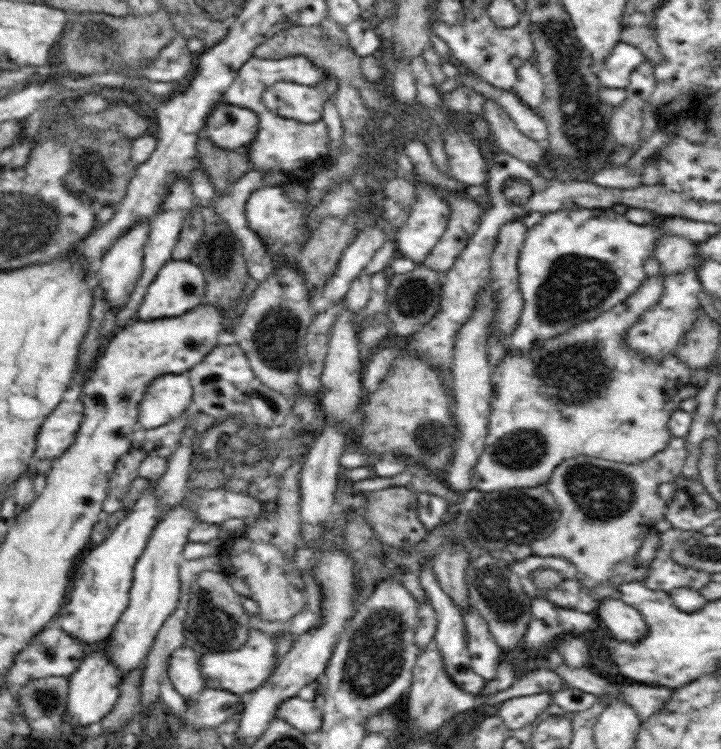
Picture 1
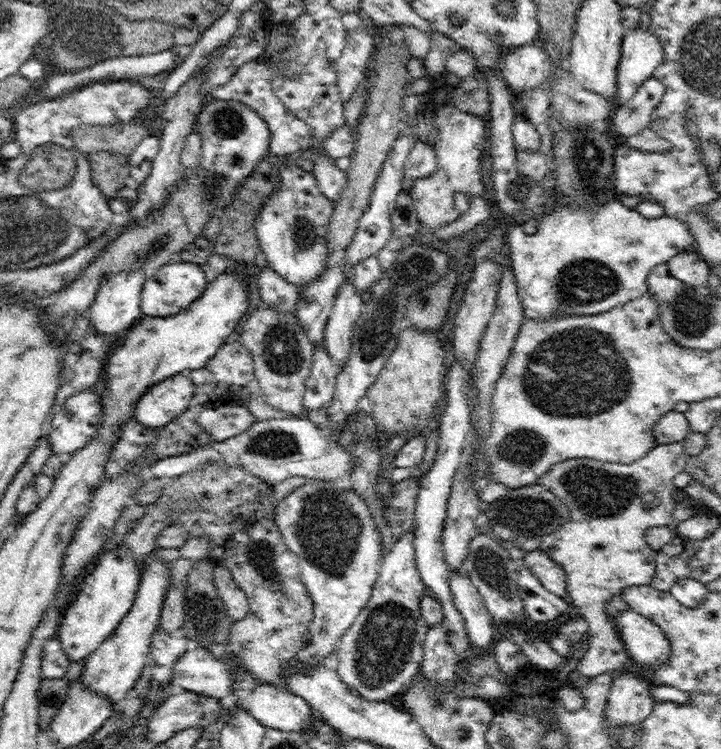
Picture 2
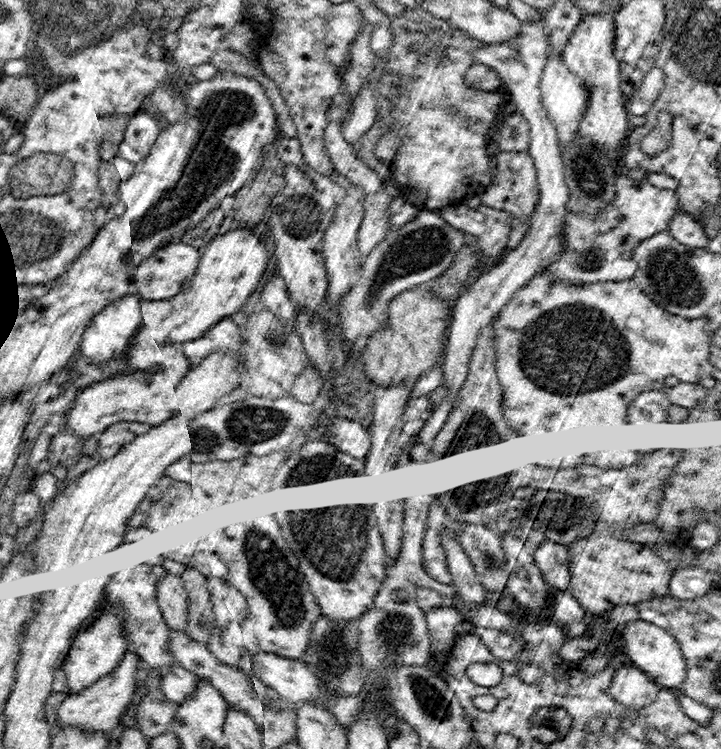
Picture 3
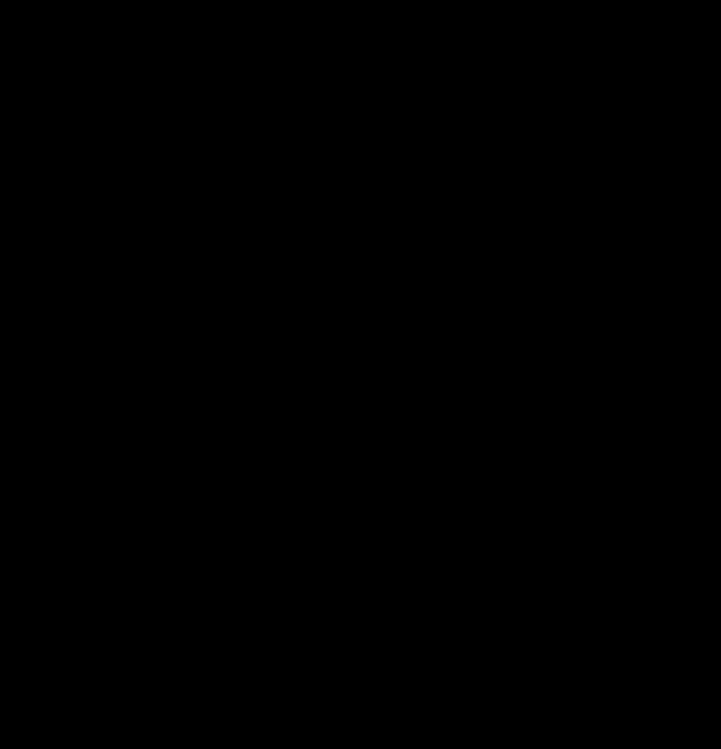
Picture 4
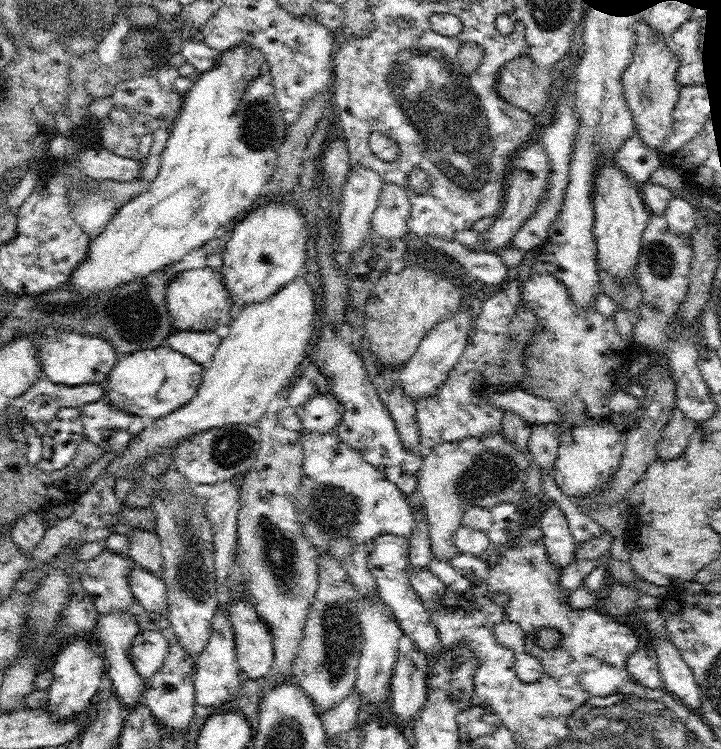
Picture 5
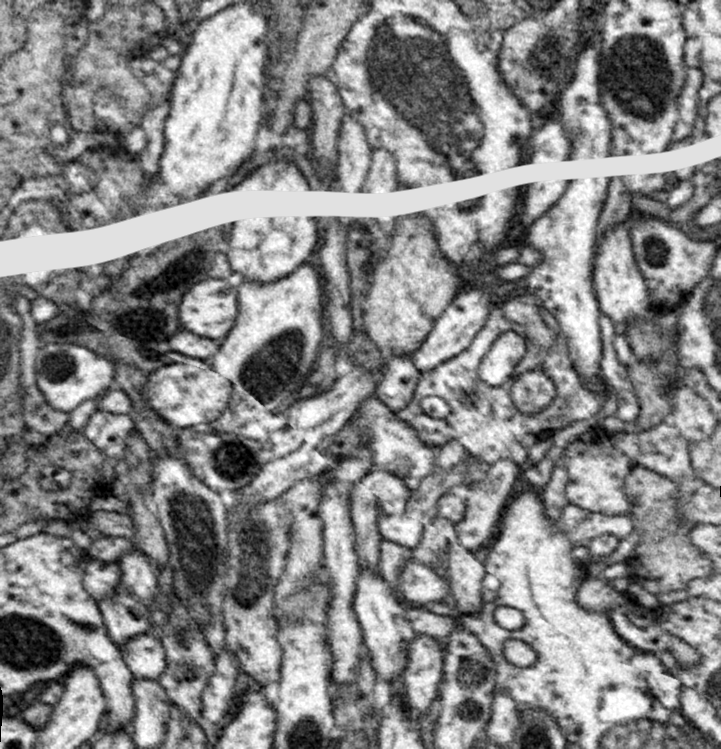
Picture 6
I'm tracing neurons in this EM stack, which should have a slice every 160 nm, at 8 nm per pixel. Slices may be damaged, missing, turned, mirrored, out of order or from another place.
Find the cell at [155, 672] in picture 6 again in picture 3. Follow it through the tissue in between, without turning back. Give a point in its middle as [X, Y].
[178, 684]

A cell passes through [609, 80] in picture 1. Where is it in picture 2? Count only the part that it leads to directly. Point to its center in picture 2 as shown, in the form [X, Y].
[642, 53]

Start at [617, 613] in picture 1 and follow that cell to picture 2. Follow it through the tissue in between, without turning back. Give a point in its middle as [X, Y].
[647, 645]

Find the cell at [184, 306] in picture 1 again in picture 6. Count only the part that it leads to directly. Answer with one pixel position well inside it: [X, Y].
[210, 307]

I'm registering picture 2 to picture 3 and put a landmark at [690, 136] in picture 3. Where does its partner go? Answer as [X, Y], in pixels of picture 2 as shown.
[696, 157]

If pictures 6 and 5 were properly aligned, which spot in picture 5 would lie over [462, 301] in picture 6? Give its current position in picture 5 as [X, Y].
[469, 294]

